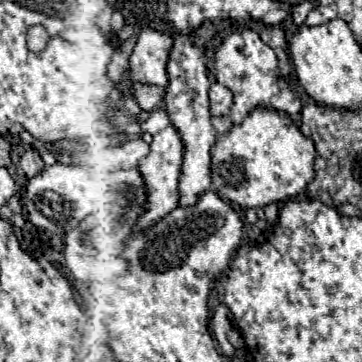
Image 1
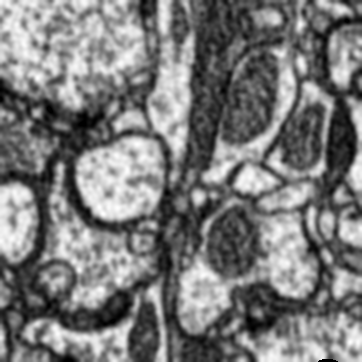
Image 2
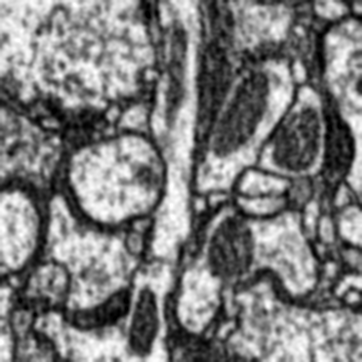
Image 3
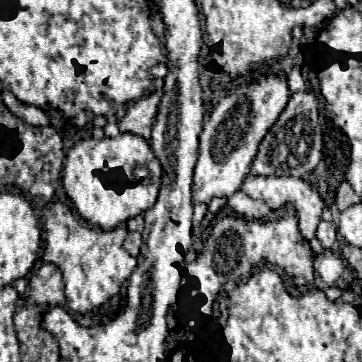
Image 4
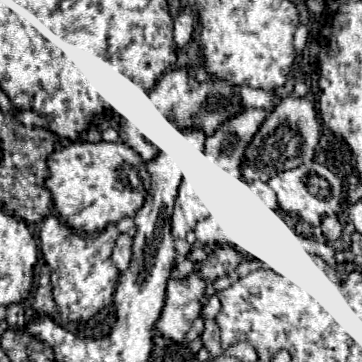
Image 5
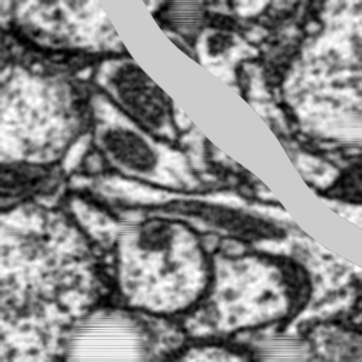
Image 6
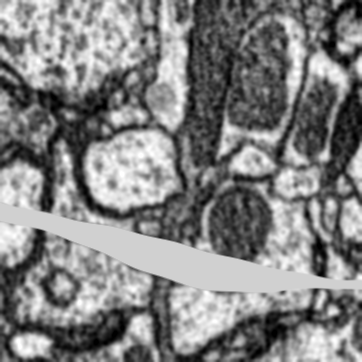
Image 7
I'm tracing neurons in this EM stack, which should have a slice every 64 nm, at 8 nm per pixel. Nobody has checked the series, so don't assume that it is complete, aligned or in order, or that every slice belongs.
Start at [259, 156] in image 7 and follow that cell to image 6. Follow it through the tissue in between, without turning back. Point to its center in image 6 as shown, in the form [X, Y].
[218, 65]

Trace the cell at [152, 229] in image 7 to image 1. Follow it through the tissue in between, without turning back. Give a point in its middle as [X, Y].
[219, 97]

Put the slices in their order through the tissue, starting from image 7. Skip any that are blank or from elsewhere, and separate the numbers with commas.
7, 2, 3, 4, 6, 5, 1

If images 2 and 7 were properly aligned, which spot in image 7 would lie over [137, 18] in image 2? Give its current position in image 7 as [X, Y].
[139, 10]

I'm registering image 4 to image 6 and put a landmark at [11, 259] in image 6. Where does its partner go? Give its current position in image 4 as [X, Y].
[102, 28]

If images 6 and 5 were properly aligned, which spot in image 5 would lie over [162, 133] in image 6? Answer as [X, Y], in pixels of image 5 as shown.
[256, 164]

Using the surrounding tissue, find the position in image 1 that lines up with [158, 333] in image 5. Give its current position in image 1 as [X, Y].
[160, 36]

